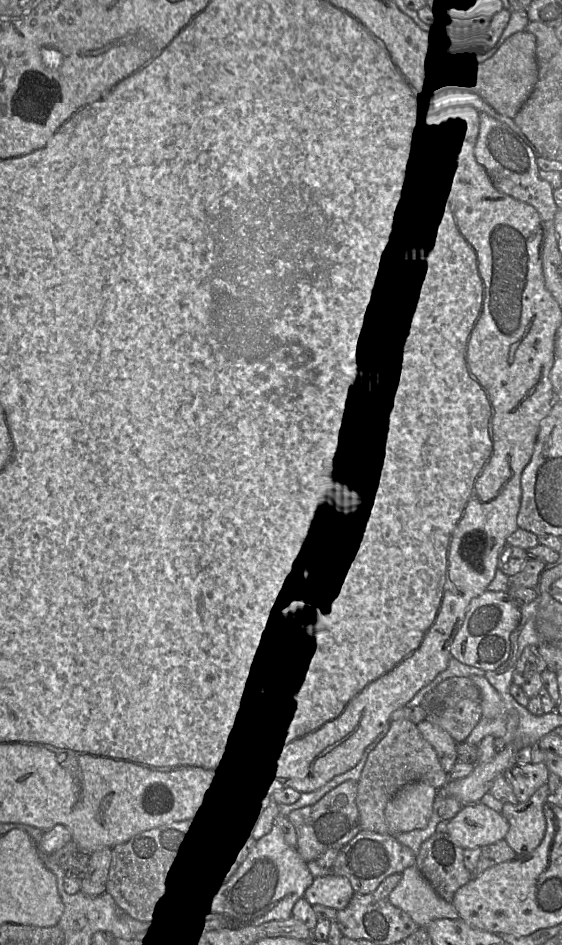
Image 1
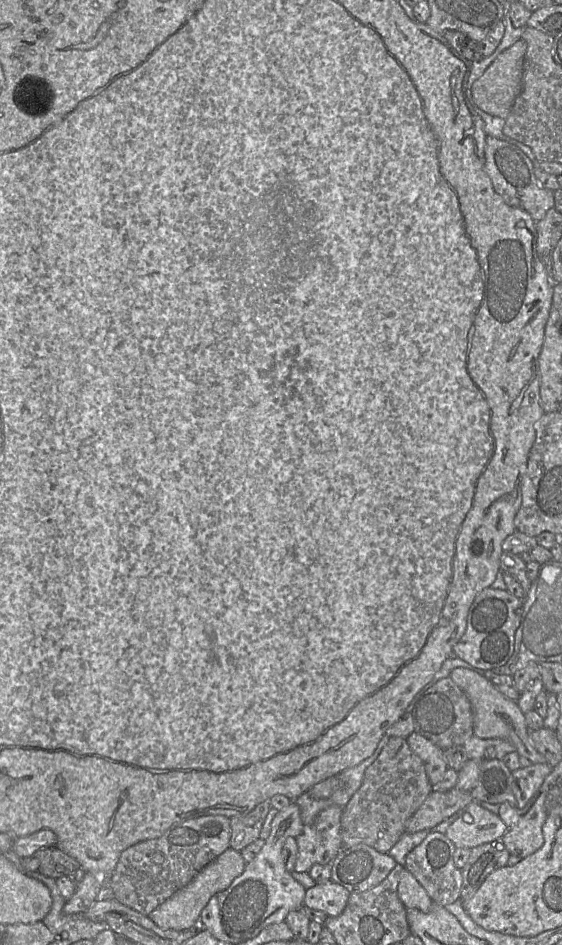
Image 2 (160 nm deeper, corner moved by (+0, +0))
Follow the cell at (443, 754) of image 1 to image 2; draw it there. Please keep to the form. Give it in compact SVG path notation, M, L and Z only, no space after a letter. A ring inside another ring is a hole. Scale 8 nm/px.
M416 731L406 740L410 749L423 761L431 785L438 784L448 769L443 750Z

